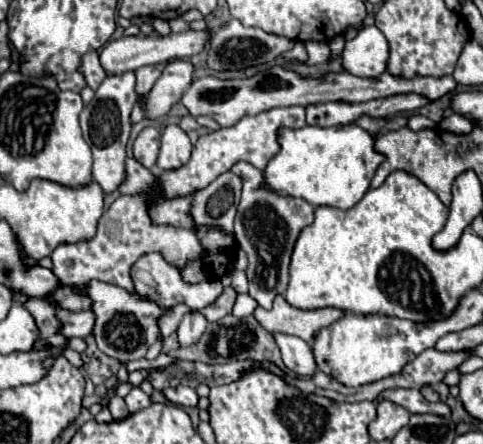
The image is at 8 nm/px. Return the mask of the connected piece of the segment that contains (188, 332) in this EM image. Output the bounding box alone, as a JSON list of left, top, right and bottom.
[177,313,207,347]

